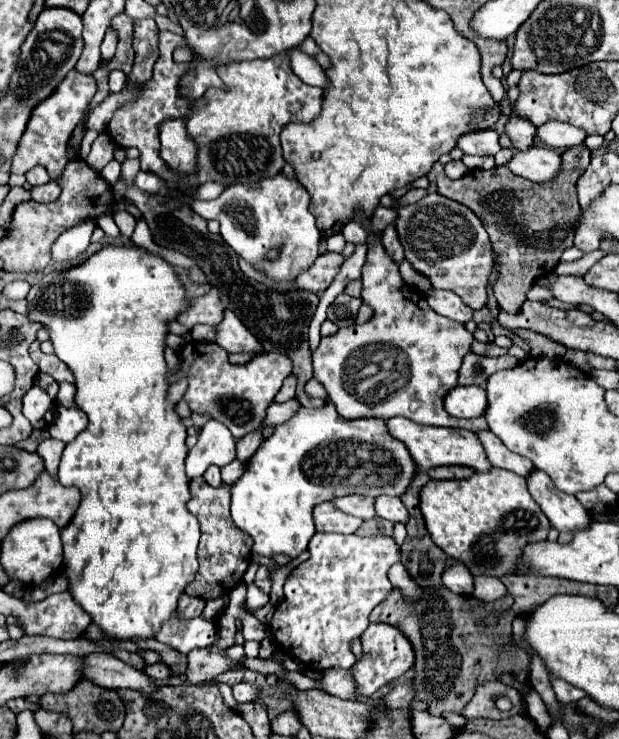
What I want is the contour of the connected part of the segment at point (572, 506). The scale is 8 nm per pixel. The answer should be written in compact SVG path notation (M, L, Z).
M534 468L526 476L526 486L530 496L536 500L536 504L550 520L550 524L556 526L558 530L574 532L578 528L586 528L592 522L584 506L572 494L556 490L550 476L544 470Z

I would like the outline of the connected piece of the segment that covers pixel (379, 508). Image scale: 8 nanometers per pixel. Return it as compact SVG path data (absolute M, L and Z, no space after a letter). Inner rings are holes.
M376 496L374 498L374 508L376 508L376 516L386 518L390 522L402 522L402 524L406 524L406 520L408 520L408 510L404 508L400 498Z

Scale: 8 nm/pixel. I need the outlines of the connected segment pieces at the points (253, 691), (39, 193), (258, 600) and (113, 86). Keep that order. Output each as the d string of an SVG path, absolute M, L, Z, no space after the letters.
M236 684L232 690L234 690L234 698L237 702L256 700L256 694L258 694L258 688L252 684Z
M50 180L46 184L32 186L30 194L32 194L32 200L36 200L36 202L44 202L44 204L54 202L58 198L58 194L60 194L60 186L54 180Z
M248 584L248 596L246 596L246 604L250 610L256 610L256 608L262 608L270 602L268 594L264 594L260 588L256 588L254 584Z
M112 70L110 72L110 76L108 76L108 84L110 84L110 92L120 92L122 88L124 88L124 84L126 84L126 74L124 72L120 72L120 70Z

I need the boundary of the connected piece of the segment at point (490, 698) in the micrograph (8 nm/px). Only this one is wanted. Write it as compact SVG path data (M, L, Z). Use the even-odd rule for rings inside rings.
M486 682L484 686L480 686L474 694L474 698L470 700L470 704L463 710L462 715L468 719L476 718L492 718L492 720L502 720L502 718L510 718L516 712L522 710L522 700L518 696L518 692L514 688L508 688L504 684L498 682ZM506 696L512 702L512 708L508 712L500 712L496 708L496 700Z

